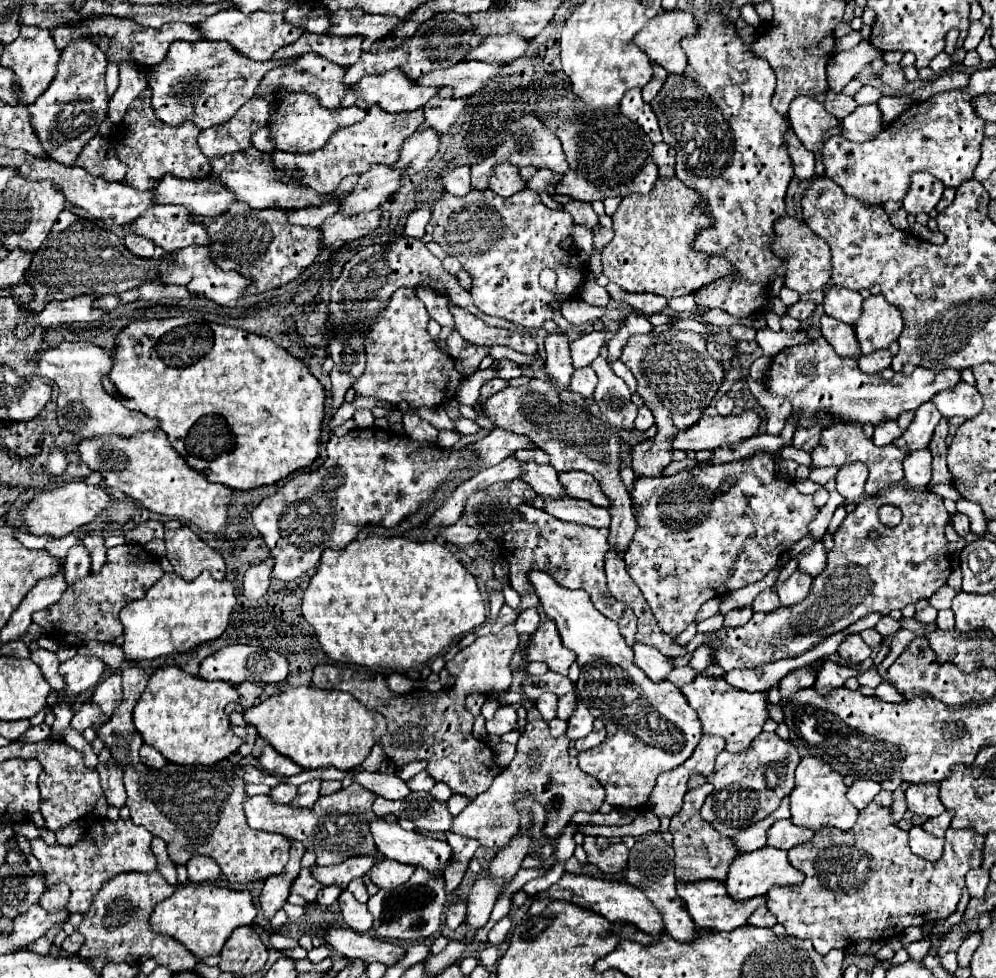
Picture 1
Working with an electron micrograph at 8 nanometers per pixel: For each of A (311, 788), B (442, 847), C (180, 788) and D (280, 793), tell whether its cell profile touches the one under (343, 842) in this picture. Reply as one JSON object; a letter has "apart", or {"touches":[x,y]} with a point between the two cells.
{"A":{"touches":[304,806]},"B":{"touches":[371,833]},"C":{"touches":[261,829]},"D":{"touches":[277,801]}}

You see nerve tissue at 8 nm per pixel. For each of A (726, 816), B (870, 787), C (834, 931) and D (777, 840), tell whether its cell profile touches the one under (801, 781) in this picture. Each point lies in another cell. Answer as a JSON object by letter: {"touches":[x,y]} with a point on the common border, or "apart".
{"A":{"touches":[794,776]},"B":{"touches":[850,801]},"C":{"touches":[838,827]},"D":{"touches":[801,826]}}

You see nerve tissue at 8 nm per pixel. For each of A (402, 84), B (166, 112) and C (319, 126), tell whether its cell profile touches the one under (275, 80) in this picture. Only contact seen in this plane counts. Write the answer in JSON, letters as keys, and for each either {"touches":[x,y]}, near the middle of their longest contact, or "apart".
{"A":{"touches":[343,96]},"B":{"touches":[272,68]},"C":{"touches":[310,93]}}

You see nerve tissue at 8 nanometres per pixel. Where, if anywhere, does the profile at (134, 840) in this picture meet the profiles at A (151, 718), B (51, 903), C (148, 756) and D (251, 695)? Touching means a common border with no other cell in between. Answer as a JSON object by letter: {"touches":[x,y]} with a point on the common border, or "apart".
{"A":"apart","B":{"touches":[67,886]},"C":"apart","D":"apart"}

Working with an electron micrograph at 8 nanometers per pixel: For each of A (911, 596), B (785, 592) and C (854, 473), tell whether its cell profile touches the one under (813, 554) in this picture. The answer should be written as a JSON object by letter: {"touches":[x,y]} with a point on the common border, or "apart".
{"A":{"touches":[824,566]},"B":{"touches":[806,573]},"C":"apart"}

